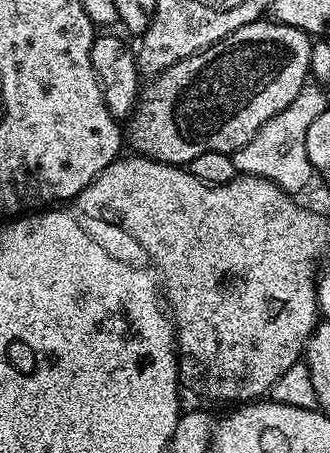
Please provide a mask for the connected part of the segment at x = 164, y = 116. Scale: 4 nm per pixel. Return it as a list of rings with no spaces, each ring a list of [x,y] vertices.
[[[259,18],[240,26],[232,34],[228,34],[220,42],[208,46],[195,56],[184,58],[160,75],[153,77],[150,84],[141,89],[138,102],[134,105],[129,117],[128,144],[135,153],[159,160],[162,164],[189,165],[196,154],[204,154],[208,150],[229,152],[231,154],[244,147],[300,90],[308,83],[310,76],[311,33],[303,28],[280,24],[270,18]]]

